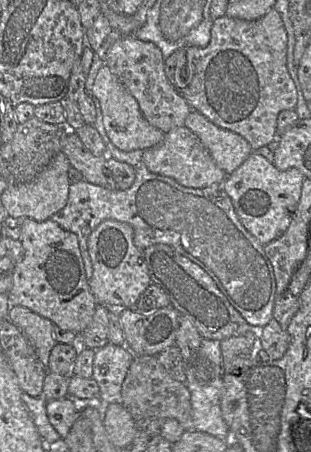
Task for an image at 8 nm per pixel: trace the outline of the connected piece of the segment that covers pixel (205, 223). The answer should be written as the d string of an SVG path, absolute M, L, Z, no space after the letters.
M143 162L135 170L135 180L126 190L108 190L85 180L71 183L66 206L50 218L77 235L88 282L93 275L89 236L103 221L117 220L132 226L134 244L141 251L153 244L165 244L199 265L241 316L254 329L261 330L273 319L274 270L264 245L243 226L222 185L188 188L171 177L150 171Z

